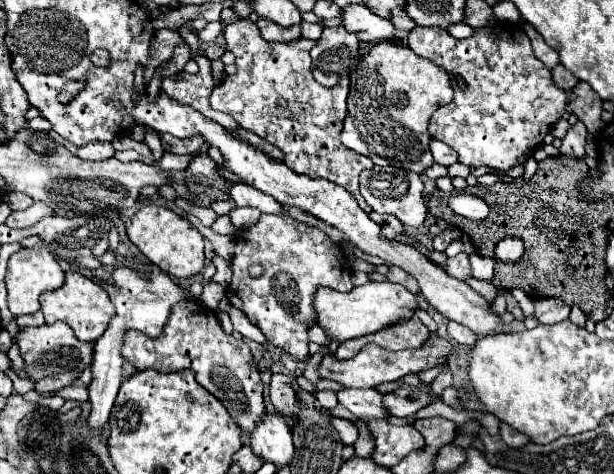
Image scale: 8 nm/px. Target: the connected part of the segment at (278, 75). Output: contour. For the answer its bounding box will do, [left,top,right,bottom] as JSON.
[210,19,374,213]

